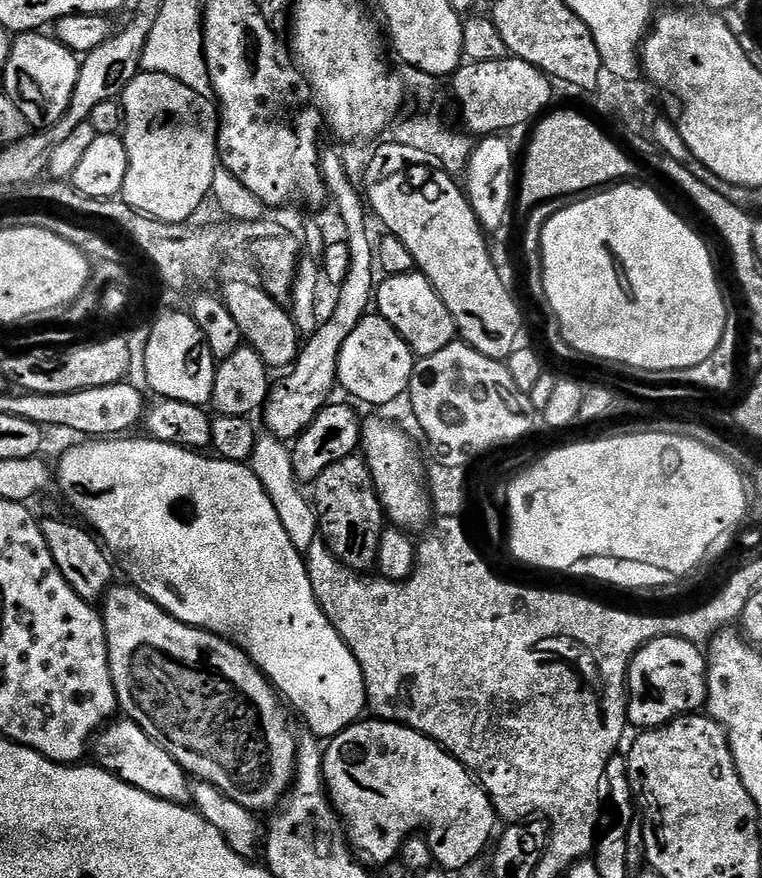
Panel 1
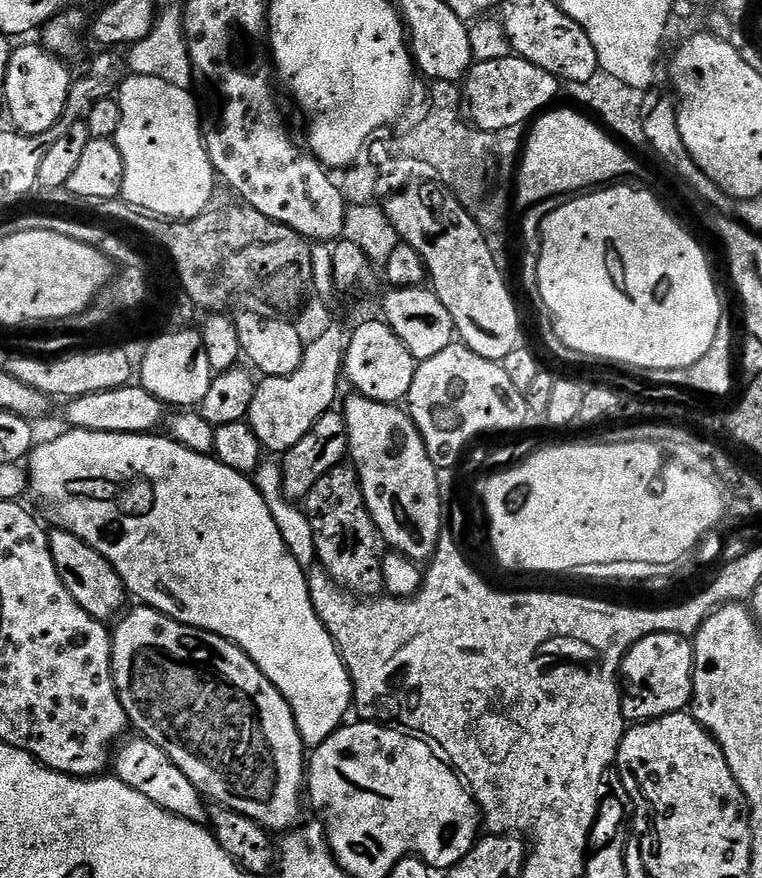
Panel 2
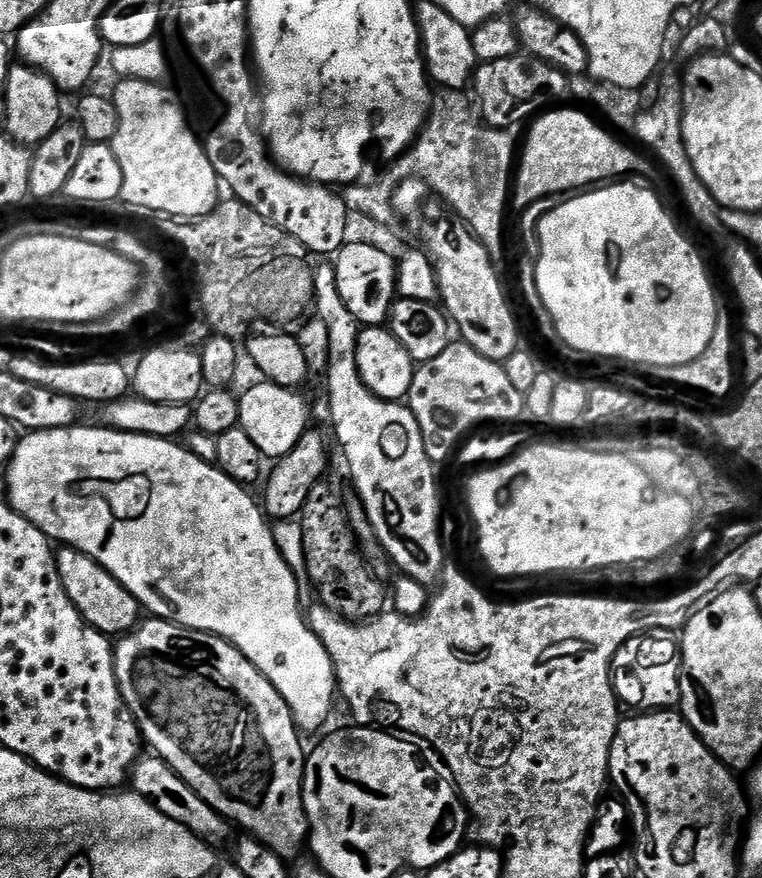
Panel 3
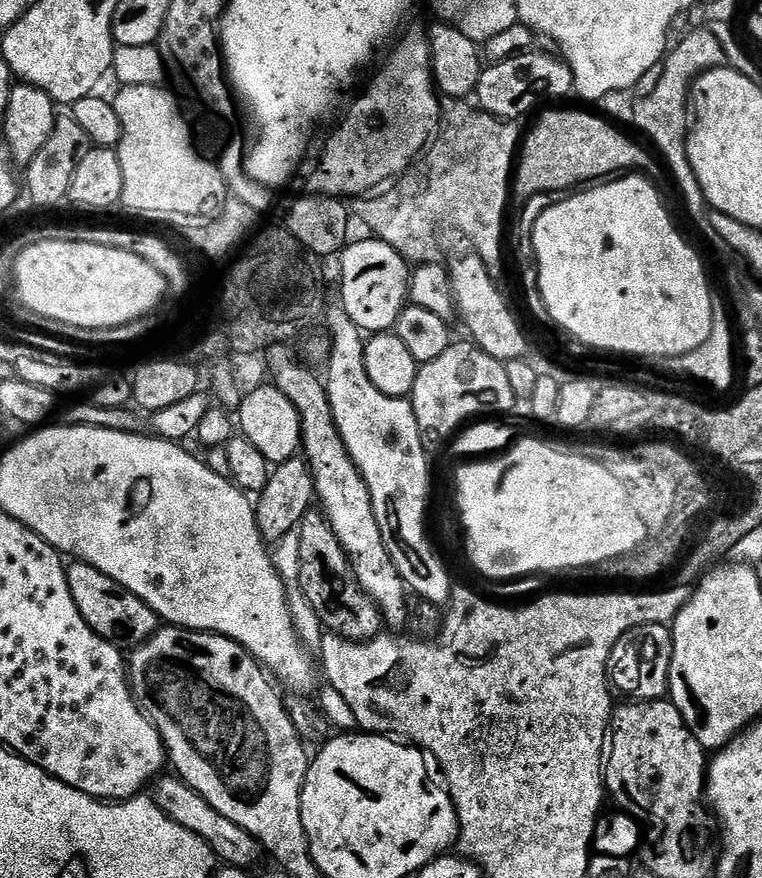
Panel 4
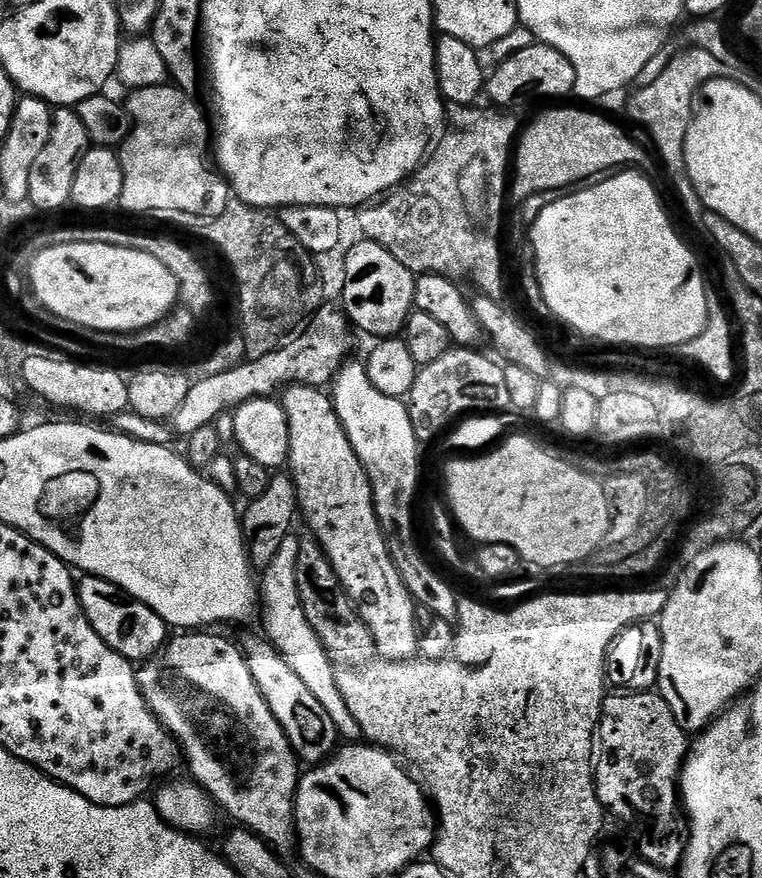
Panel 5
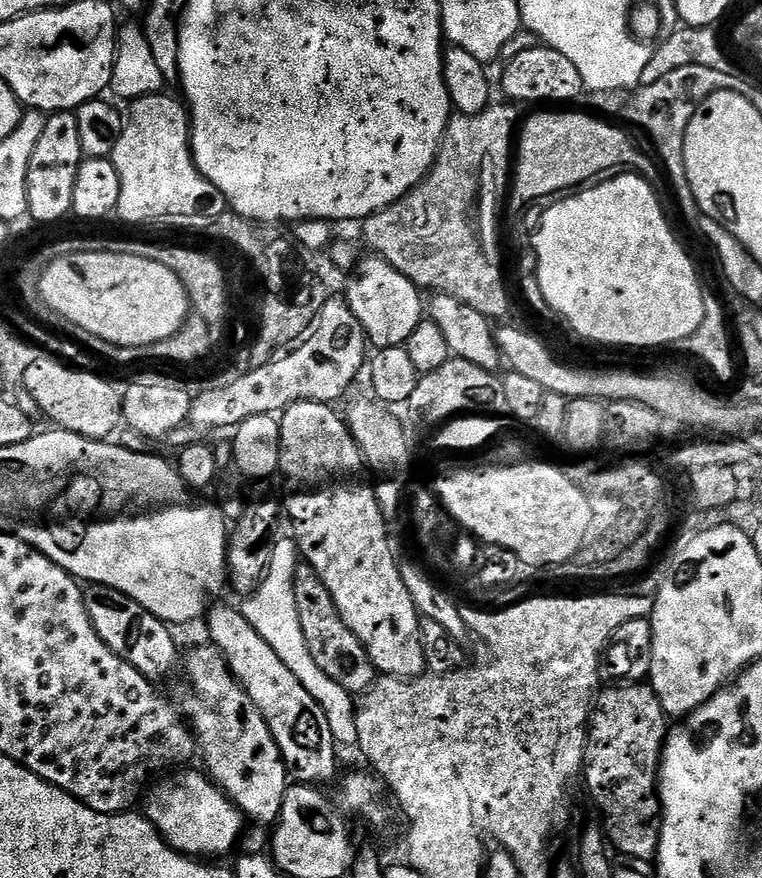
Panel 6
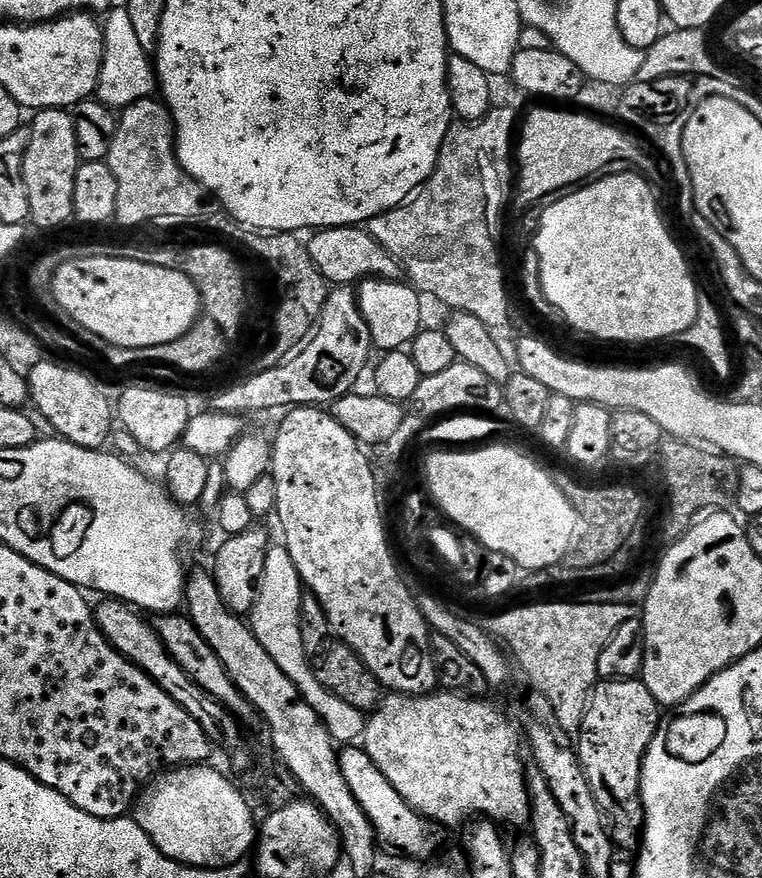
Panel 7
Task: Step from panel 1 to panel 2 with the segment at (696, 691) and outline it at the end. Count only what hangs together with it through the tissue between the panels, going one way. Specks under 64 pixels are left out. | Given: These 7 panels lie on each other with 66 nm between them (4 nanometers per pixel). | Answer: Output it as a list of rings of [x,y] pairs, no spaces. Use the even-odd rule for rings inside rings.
[[[659,632],[642,638],[622,661],[622,703],[628,722],[657,720],[685,711],[692,702],[693,641],[686,636]]]

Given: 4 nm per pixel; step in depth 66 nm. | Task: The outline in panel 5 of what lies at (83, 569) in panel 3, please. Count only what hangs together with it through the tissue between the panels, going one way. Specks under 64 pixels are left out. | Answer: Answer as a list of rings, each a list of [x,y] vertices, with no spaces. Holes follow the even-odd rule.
[[[84,576],[79,581],[80,605],[98,638],[106,642],[122,658],[133,662],[152,659],[164,648],[170,639],[170,625],[153,608],[129,596],[118,586],[97,576]]]

